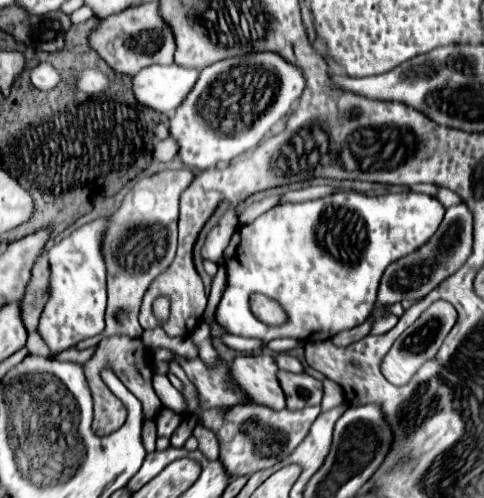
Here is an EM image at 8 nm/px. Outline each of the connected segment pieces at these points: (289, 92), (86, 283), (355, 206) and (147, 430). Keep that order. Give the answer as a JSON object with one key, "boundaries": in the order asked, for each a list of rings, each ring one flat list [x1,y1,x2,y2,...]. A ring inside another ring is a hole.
{"boundaries":[[[250,52,244,56,224,58,218,64,210,64,200,72,200,78,192,92,186,96,186,100,176,110,174,118,170,118,170,136,178,140,180,152,178,156,186,166,194,166,200,170,208,170,214,166,228,164,232,158,240,156,246,150,252,150,262,136,288,114,288,110,298,102,306,88,304,72,296,68,294,64,288,64,280,54,274,52],[212,118,222,118,218,122,218,128,212,126]],[[98,218,80,226,68,238,60,240,48,250,50,260,50,300,42,312,38,332,54,352,68,350,84,338,92,338,104,330,106,310,106,264,100,244,108,218]],[[338,192,334,196,324,196,324,198,318,198,318,200,308,200,308,202,286,202,286,204,280,204,272,210,268,210,266,214,258,216,254,222,246,224,246,226,240,226,236,236,238,240,234,244,234,250,230,254,226,254,224,250,224,264,226,264,226,272,228,272,228,284,226,284,226,290,222,294,222,300,216,308,216,322,222,330,226,330,228,334,238,334,238,336,246,336,246,338,258,338,258,340,264,340,264,342,270,342,274,338,296,338,296,340,302,340,302,342,314,342,314,340,328,340,332,338,334,334,342,332,342,330,348,330,348,328,354,328,358,324,362,324,368,316,370,316,370,310,374,306,374,300,376,300,376,292,378,292,378,284,380,284,380,278,384,274,384,270,396,262,398,258,414,252,416,248,420,248,440,226,444,218,444,206,428,196,428,194,418,194,418,192,398,192,398,194,384,194,384,196,366,196,366,194,358,194,358,192],[232,256,238,260,240,268,232,268],[254,292,260,292,264,296,270,296,274,300,278,300,284,308,286,308,286,314,288,314,288,322,284,326,272,326,268,328,266,324,260,324,260,320,254,318,254,314,250,312,250,296]],[[146,420,146,422,144,422,142,442,144,442,146,452,152,452,152,448,156,446,156,424,154,424,154,420]]]}

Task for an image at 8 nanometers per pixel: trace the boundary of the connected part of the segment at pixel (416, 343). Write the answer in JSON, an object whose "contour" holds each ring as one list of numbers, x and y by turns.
{"contour":[[438,300,438,302,434,302,432,306,428,306,428,308,422,312,422,316,420,316,412,326,408,326,408,328,400,334,400,338,394,342,394,346,392,346,390,352,386,354,386,358,384,358,384,362,382,362,382,374,386,376,386,380,392,382,392,384,398,384,398,386,406,384,406,382,418,372,418,368,420,368,426,360,432,360,432,358,436,356,436,352,438,352,438,348,442,346,444,338,448,336,448,332,450,332,452,326,456,324,456,318,458,318,458,316,456,316,456,310,454,310,454,306,452,306,450,302]]}

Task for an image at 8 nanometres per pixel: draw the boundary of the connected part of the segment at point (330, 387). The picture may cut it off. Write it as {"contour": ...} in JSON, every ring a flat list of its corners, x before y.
{"contour":[[324,380,324,398,322,398,322,410,330,410,334,406,340,406,344,402,344,392,340,386,336,386,332,380]]}

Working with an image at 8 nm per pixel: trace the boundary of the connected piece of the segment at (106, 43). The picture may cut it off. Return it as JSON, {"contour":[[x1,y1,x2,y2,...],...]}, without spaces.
{"contour":[[158,2,140,4,128,8,120,14,108,16,100,22,100,26,90,34,90,46,116,70,128,76,134,76,146,66,152,64,172,64,176,52,176,40,172,38,172,28,160,16]]}

